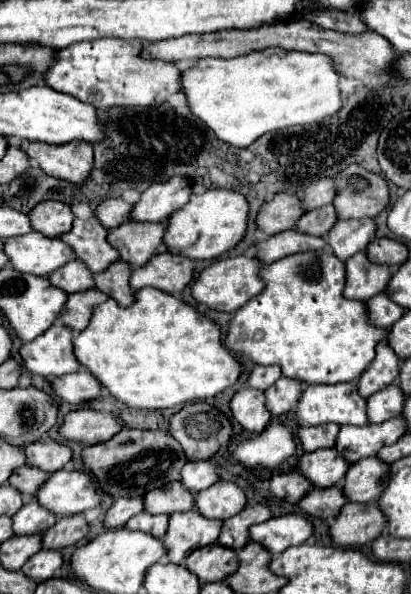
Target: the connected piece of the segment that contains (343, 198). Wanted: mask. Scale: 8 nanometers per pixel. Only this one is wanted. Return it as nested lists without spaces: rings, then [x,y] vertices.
[[[358,164],[336,174],[338,196],[334,200],[340,218],[376,218],[386,204],[386,180]]]

